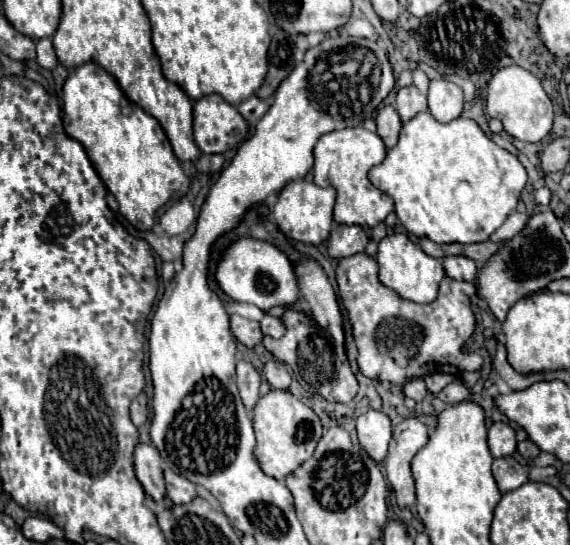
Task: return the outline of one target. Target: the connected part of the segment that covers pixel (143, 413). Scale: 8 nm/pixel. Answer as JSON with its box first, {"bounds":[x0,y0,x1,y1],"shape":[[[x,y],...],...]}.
{"bounds":[130,393,148,427],"shape":[[[142,393],[142,395],[138,395],[134,401],[132,401],[132,405],[130,405],[130,419],[132,419],[132,423],[138,427],[138,425],[142,425],[144,421],[146,421],[146,417],[148,417],[148,401],[146,401],[146,395]]]}

